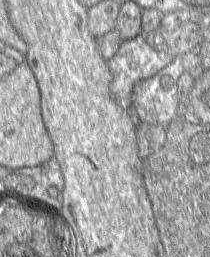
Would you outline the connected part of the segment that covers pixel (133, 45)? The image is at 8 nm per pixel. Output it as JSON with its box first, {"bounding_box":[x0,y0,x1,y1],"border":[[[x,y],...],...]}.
{"bounding_box":[107,33,175,112],"border":[[[144,33],[123,41],[118,52],[107,61],[112,74],[110,91],[117,102],[132,112],[135,85],[151,78],[170,65],[175,56],[154,50],[148,45]]]}

